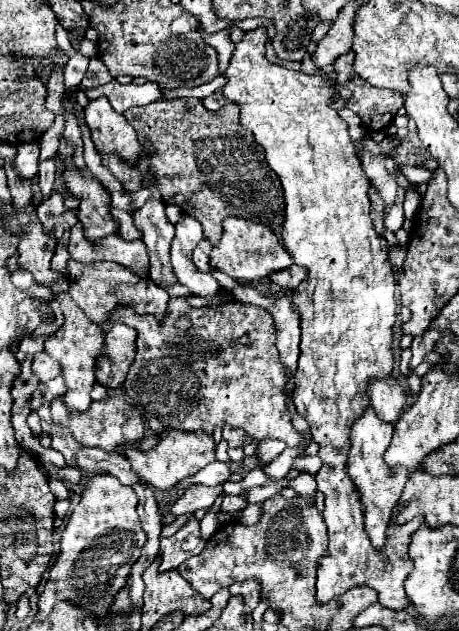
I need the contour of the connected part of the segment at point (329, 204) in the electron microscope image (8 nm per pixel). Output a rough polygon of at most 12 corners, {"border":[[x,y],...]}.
{"border":[[235,46],[223,96],[285,190],[319,444],[317,602],[405,610],[415,516],[375,550],[345,472],[393,368],[395,278],[325,78]]}

